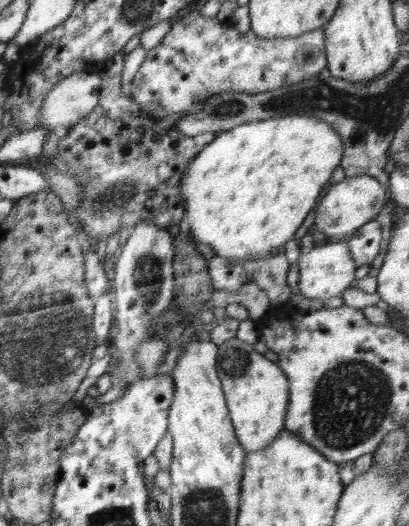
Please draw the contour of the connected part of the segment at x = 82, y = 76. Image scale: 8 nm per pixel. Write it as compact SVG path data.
M73 73L66 79L60 80L57 86L48 92L41 104L41 110L39 110L41 124L39 126L47 127L49 130L53 130L57 126L69 128L85 118L97 105L100 84L101 79L97 73Z

